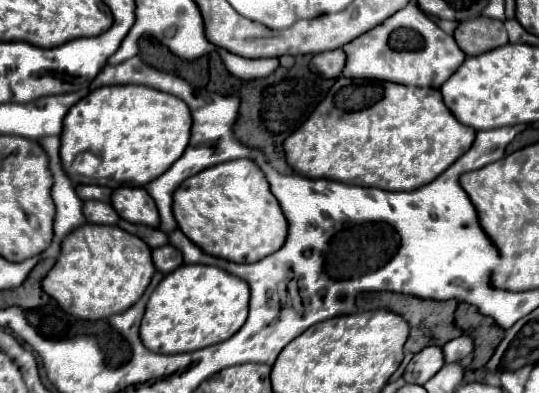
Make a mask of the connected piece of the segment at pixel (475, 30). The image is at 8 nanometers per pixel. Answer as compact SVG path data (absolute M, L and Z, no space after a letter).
M485 16L461 22L453 36L467 56L477 56L509 42L503 22Z

